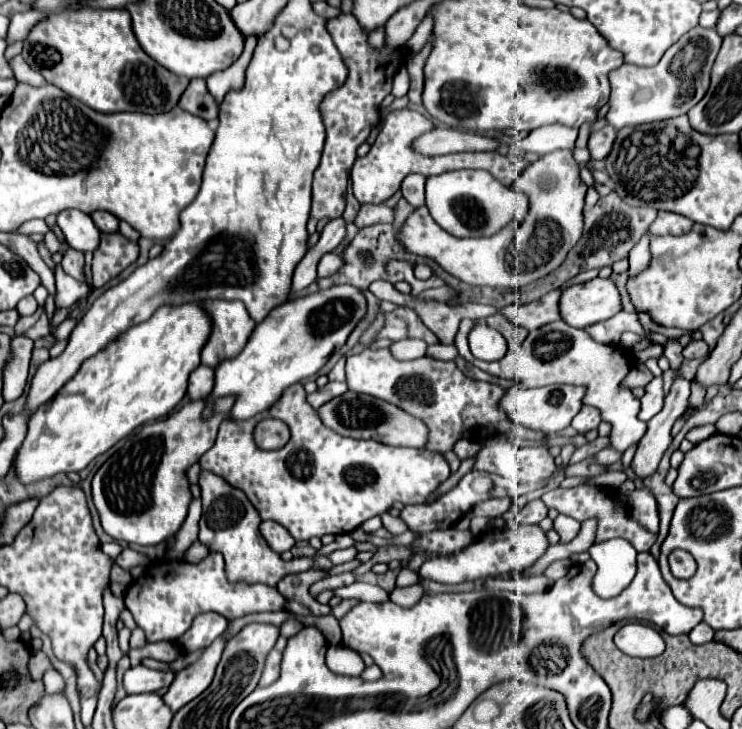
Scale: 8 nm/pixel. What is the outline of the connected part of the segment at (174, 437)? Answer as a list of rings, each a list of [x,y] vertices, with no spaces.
[[[233,396],[221,398],[221,400],[217,400],[217,412],[213,412],[213,416],[209,420],[205,420],[203,418],[205,400],[207,398],[191,400],[185,406],[181,406],[177,412],[173,412],[171,416],[157,420],[153,424],[141,426],[97,470],[97,474],[93,476],[93,484],[91,484],[93,486],[93,504],[99,512],[101,526],[109,536],[113,536],[119,542],[135,542],[135,544],[151,546],[151,544],[165,542],[167,538],[175,536],[175,532],[181,528],[181,524],[187,516],[187,506],[191,502],[191,492],[189,492],[189,482],[187,482],[185,472],[189,466],[193,466],[201,458],[201,454],[205,450],[209,450],[209,446],[213,446],[217,428],[225,420],[225,412],[229,412],[229,408],[233,406]]]

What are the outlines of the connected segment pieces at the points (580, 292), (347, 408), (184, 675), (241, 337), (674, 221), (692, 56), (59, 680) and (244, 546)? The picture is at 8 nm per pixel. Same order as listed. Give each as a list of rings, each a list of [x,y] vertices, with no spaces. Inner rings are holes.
[[[593,278],[585,284],[571,286],[561,292],[561,318],[573,328],[587,328],[611,318],[621,310],[621,298],[615,284],[607,278]]]
[[[345,392],[345,394],[329,400],[327,404],[323,404],[317,410],[317,414],[321,416],[321,422],[325,426],[339,432],[341,436],[369,438],[369,440],[377,440],[377,442],[389,444],[389,446],[413,446],[413,448],[423,448],[427,442],[427,426],[419,418],[403,412],[401,408],[395,408],[389,402],[377,400],[367,394]]]
[[[217,638],[209,648],[203,650],[203,654],[191,666],[187,666],[175,674],[173,684],[163,694],[165,704],[173,712],[183,708],[187,702],[191,702],[193,698],[197,698],[201,692],[205,692],[209,688],[223,648],[225,648],[223,638]]]
[[[205,300],[203,308],[213,320],[213,330],[201,352],[201,364],[217,368],[221,360],[229,360],[241,352],[255,328],[255,322],[241,302]]]
[[[659,212],[657,220],[651,224],[649,232],[655,236],[677,236],[677,234],[685,234],[689,232],[693,226],[693,220],[681,216],[681,214],[673,214],[673,212]]]
[[[697,26],[689,30],[683,38],[679,38],[661,58],[659,64],[651,68],[639,68],[635,64],[623,64],[609,74],[611,80],[611,96],[609,96],[609,112],[605,120],[615,128],[651,124],[667,118],[675,118],[679,114],[687,114],[707,92],[711,66],[721,48],[719,34],[713,28]],[[639,96],[645,96],[645,106],[639,106]]]
[[[47,670],[47,672],[43,674],[43,682],[45,682],[45,690],[51,692],[51,694],[65,690],[63,676],[61,676],[57,670]]]
[[[201,470],[199,474],[199,488],[203,500],[203,516],[199,520],[199,540],[209,550],[219,550],[223,554],[225,574],[229,576],[229,582],[247,582],[247,584],[261,582],[275,586],[285,574],[307,572],[313,568],[314,557],[293,558],[289,562],[283,562],[279,554],[269,548],[269,544],[259,532],[261,518],[257,516],[257,510],[241,490],[233,488],[223,478],[207,470]]]

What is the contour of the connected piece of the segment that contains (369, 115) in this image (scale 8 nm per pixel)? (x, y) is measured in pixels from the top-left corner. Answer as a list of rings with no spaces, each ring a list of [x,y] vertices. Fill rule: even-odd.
[[[339,14],[327,20],[329,34],[345,66],[349,68],[349,76],[341,88],[335,88],[333,94],[325,96],[321,102],[321,118],[327,130],[323,158],[313,174],[313,200],[311,200],[311,218],[307,224],[309,234],[315,232],[319,218],[339,218],[345,210],[345,190],[347,190],[347,170],[353,166],[357,158],[357,146],[363,144],[371,130],[377,126],[377,108],[381,100],[391,94],[393,74],[399,70],[403,62],[403,50],[381,48],[379,52],[367,44],[365,30],[351,14]]]

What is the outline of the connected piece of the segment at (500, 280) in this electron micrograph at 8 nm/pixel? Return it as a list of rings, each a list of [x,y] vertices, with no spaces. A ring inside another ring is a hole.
[[[557,150],[533,162],[517,178],[517,182],[513,182],[511,188],[517,192],[525,192],[525,196],[529,198],[529,212],[525,220],[517,222],[513,236],[509,236],[511,226],[507,226],[497,236],[455,238],[431,218],[427,206],[421,206],[413,210],[405,220],[405,224],[397,232],[397,242],[409,254],[435,260],[445,272],[471,286],[523,288],[539,278],[545,278],[563,264],[573,244],[577,244],[577,240],[581,238],[587,186],[579,178],[579,166],[573,160],[571,150]],[[529,252],[533,252],[533,258],[529,256]]]

